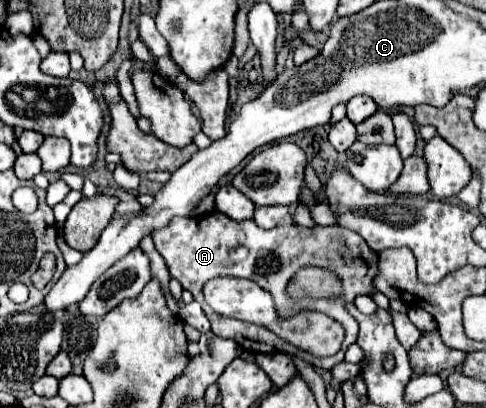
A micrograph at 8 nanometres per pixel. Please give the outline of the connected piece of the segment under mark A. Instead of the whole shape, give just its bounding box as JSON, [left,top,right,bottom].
[152,212,378,370]

